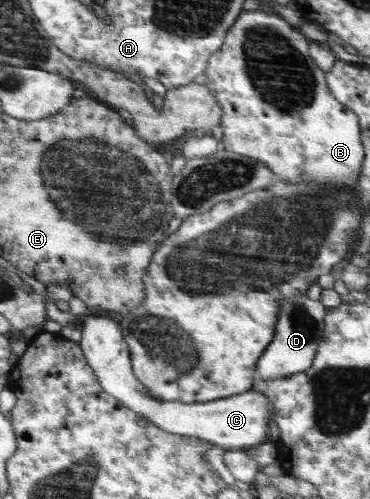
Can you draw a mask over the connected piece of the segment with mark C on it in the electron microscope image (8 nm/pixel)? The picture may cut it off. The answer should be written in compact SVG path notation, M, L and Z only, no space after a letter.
M86 314L83 322L82 339L79 344L86 353L86 360L94 368L102 387L123 404L135 409L135 413L143 415L153 424L167 433L181 436L193 436L201 440L227 449L247 449L264 444L270 440L268 427L273 422L273 405L265 395L265 381L257 381L258 389L249 389L238 395L220 398L204 403L183 404L179 401L161 402L155 400L143 383L134 375L131 364L130 349L126 337L121 334L119 322L109 315Z

